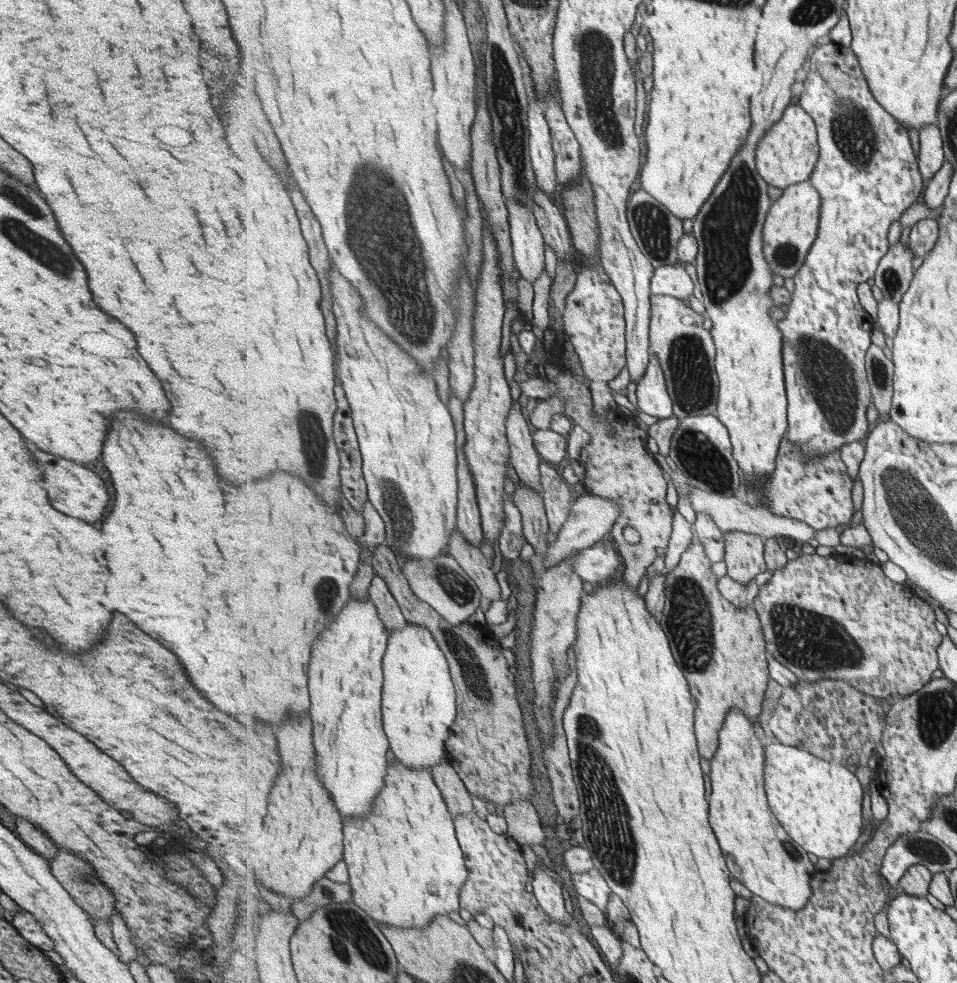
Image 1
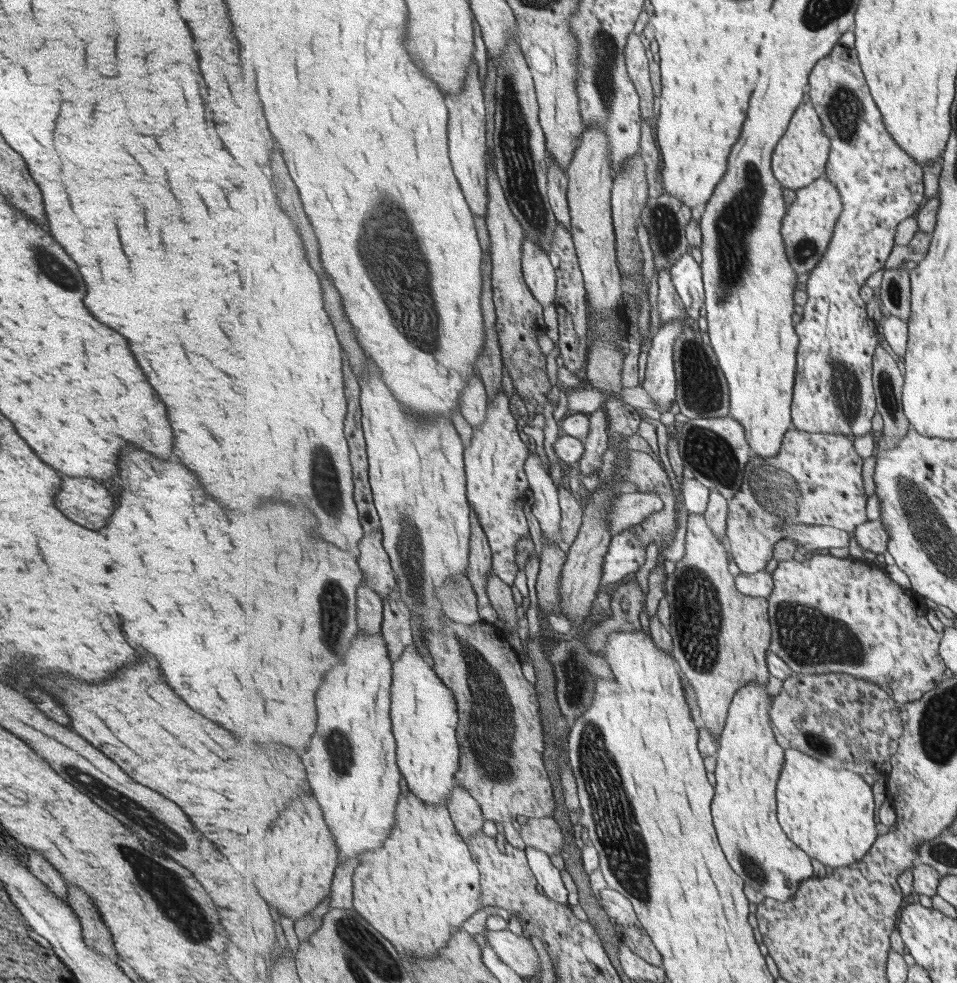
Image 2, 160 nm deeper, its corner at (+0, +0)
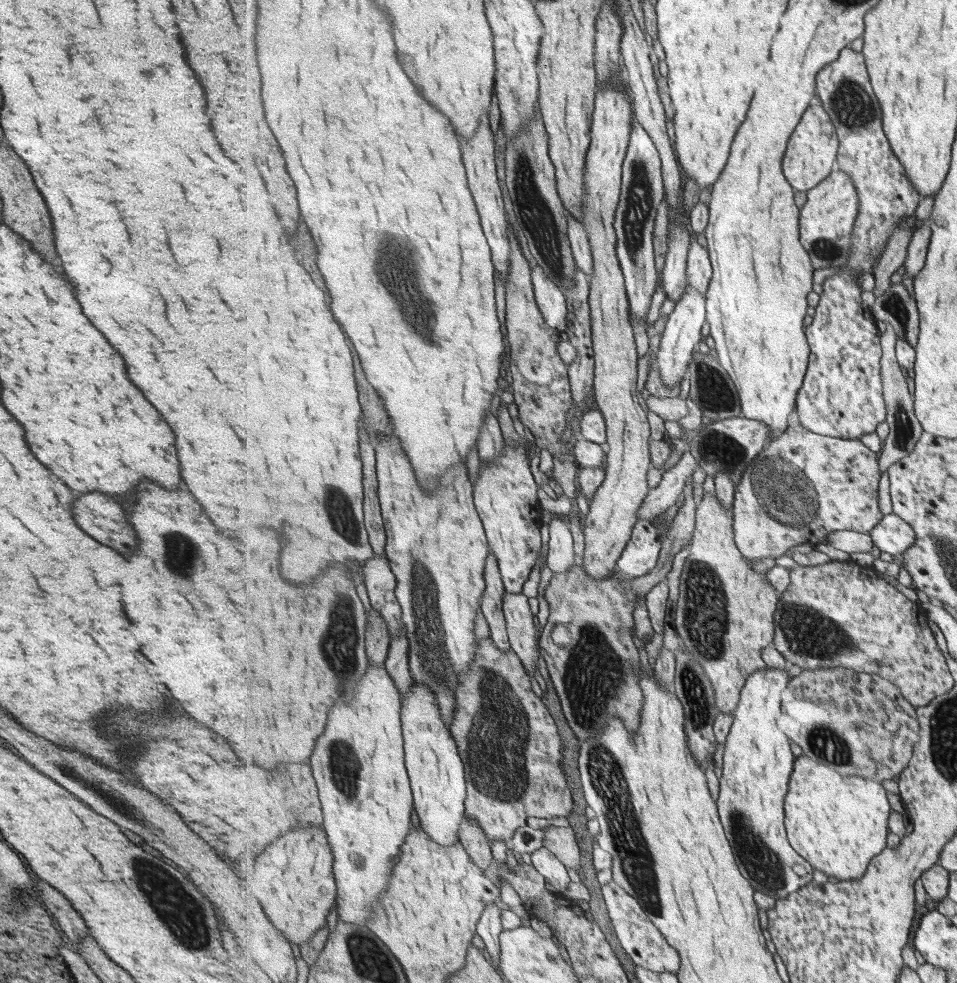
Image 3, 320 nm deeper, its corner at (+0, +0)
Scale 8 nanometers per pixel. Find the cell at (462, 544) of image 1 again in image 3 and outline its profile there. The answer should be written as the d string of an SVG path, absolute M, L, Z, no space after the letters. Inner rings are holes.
M507 591L504 596L504 611L511 648L519 658L522 658L526 671L533 677L535 670L539 668L539 658L542 657L541 630L538 629L535 619L534 601L525 594L513 594Z

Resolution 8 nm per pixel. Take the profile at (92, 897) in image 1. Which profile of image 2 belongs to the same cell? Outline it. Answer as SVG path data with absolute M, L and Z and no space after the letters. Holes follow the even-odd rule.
M65 884L65 890L67 890L66 902L79 920L81 938L86 946L116 963L116 950L113 948L112 936L109 929L103 925L97 909L93 907L92 900L75 886Z

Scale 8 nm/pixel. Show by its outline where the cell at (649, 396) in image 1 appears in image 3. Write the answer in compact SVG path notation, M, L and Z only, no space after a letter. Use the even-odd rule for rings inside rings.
M689 286L688 291L677 302L673 312L669 315L655 359L661 370L661 380L663 380L665 388L673 388L685 379L689 363L694 357L694 350L703 340L701 330L703 330L703 324L708 322L706 306L706 296L698 288Z

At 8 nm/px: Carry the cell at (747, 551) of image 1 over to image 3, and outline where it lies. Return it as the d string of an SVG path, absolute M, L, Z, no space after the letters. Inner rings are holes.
M802 425L791 426L779 438L763 449L741 477L734 501L735 540L746 559L779 558L799 544L816 545L837 531L871 534L886 516L879 508L880 455L865 446L860 439L827 437L807 430Z

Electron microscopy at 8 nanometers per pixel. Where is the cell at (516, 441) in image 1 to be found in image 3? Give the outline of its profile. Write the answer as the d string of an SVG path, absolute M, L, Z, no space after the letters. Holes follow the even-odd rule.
M560 517L549 525L547 566L553 572L569 572L575 565L575 541L571 529Z

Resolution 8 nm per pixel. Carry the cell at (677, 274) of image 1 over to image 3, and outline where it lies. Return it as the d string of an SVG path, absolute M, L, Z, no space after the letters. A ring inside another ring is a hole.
M693 240L688 255L687 274L689 286L698 288L706 296L714 275L709 249Z

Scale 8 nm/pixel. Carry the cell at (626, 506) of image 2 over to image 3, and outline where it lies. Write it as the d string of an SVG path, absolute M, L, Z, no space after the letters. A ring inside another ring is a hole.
M691 451L683 453L676 465L665 471L658 485L647 494L643 507L639 509L640 520L652 522L655 517L675 506L684 496L688 480L693 478L699 465L700 462Z

